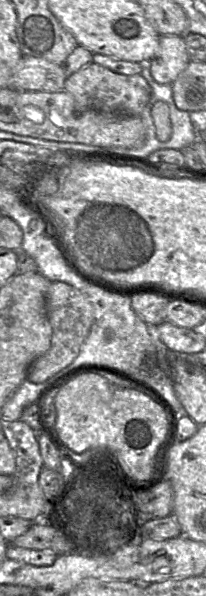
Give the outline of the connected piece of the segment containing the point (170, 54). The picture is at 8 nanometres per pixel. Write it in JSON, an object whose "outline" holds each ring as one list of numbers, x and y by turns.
{"outline":[[160,36,155,56,150,60,152,77,160,84,172,84,190,62,182,36]]}

